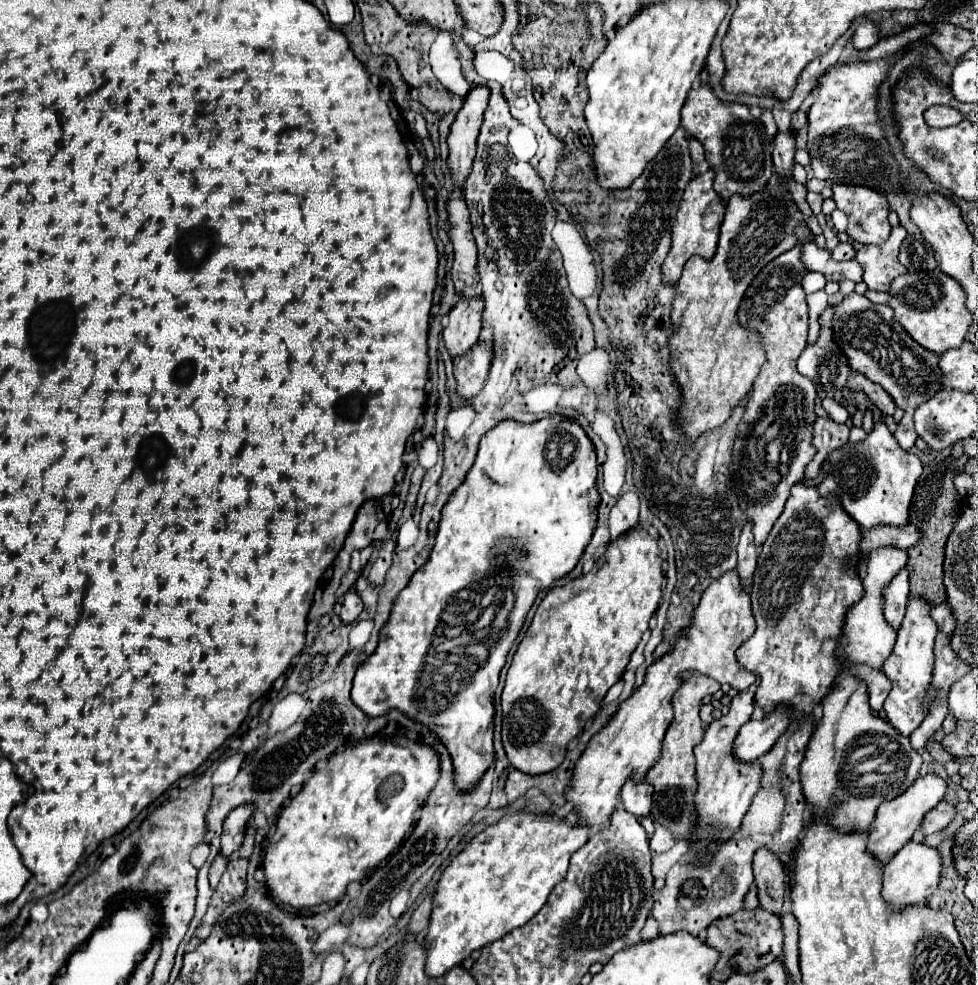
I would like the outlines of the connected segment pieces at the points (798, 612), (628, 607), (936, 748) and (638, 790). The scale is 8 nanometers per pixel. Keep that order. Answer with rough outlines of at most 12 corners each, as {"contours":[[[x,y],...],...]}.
{"contours":[[[799,481],[761,545],[757,703],[831,689],[861,529]],[[633,527],[547,591],[505,677],[503,747],[541,775],[661,599]],[[937,741],[927,743],[927,751],[939,763],[955,759]],[[647,777],[627,781],[621,789],[623,807],[649,815],[653,785]]]}

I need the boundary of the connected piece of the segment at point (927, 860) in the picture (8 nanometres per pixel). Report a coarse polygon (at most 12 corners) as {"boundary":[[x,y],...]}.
{"boundary":[[911,839],[885,865],[883,897],[895,911],[925,903],[943,857]]}

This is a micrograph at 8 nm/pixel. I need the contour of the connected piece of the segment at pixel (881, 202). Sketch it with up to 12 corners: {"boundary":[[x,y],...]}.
{"boundary":[[831,183],[859,243],[885,243],[885,195],[849,183]]}

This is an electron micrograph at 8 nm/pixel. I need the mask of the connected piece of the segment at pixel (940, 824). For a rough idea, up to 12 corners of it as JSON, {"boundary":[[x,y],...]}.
{"boundary":[[941,803],[925,815],[923,835],[947,827],[957,817],[955,803]]}

